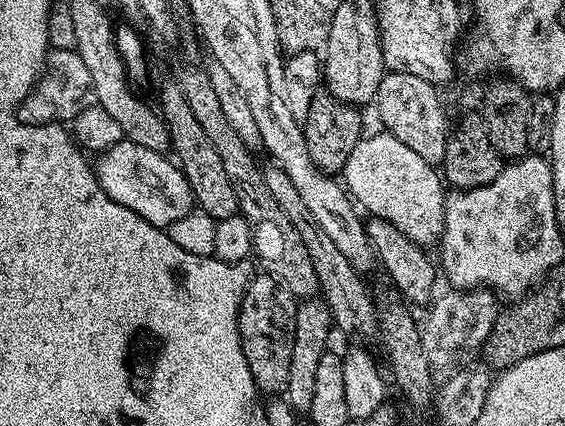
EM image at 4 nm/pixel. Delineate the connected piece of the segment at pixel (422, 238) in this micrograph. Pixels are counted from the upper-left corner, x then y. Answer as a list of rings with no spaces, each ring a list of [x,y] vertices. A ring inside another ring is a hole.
[[[377,130],[373,136],[368,134],[358,141],[342,171],[342,183],[357,205],[363,208],[364,204],[363,211],[368,211],[369,217],[377,216],[386,222],[394,222],[394,226],[398,226],[398,230],[402,230],[402,234],[406,234],[406,238],[410,238],[415,244],[435,245],[443,236],[446,184],[441,173],[430,162],[426,162],[426,158],[414,154],[410,146],[398,142],[398,138],[388,132]]]

